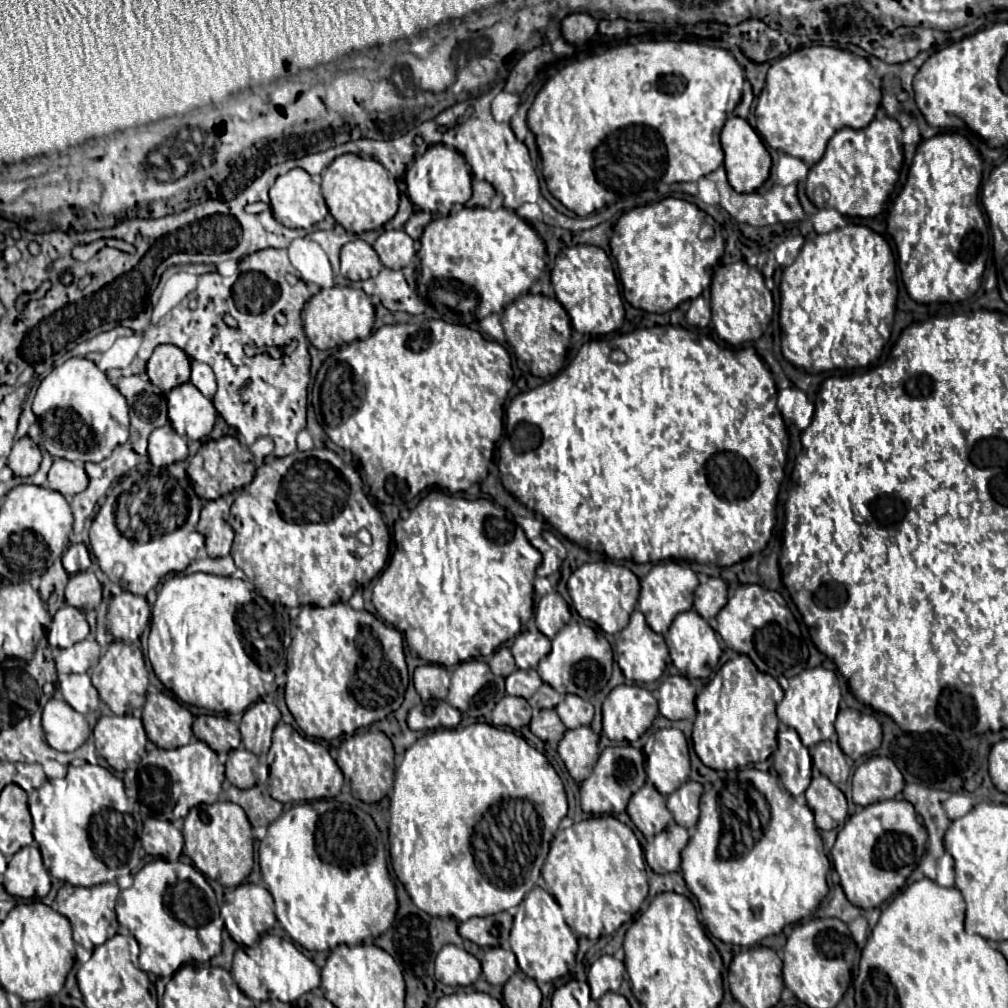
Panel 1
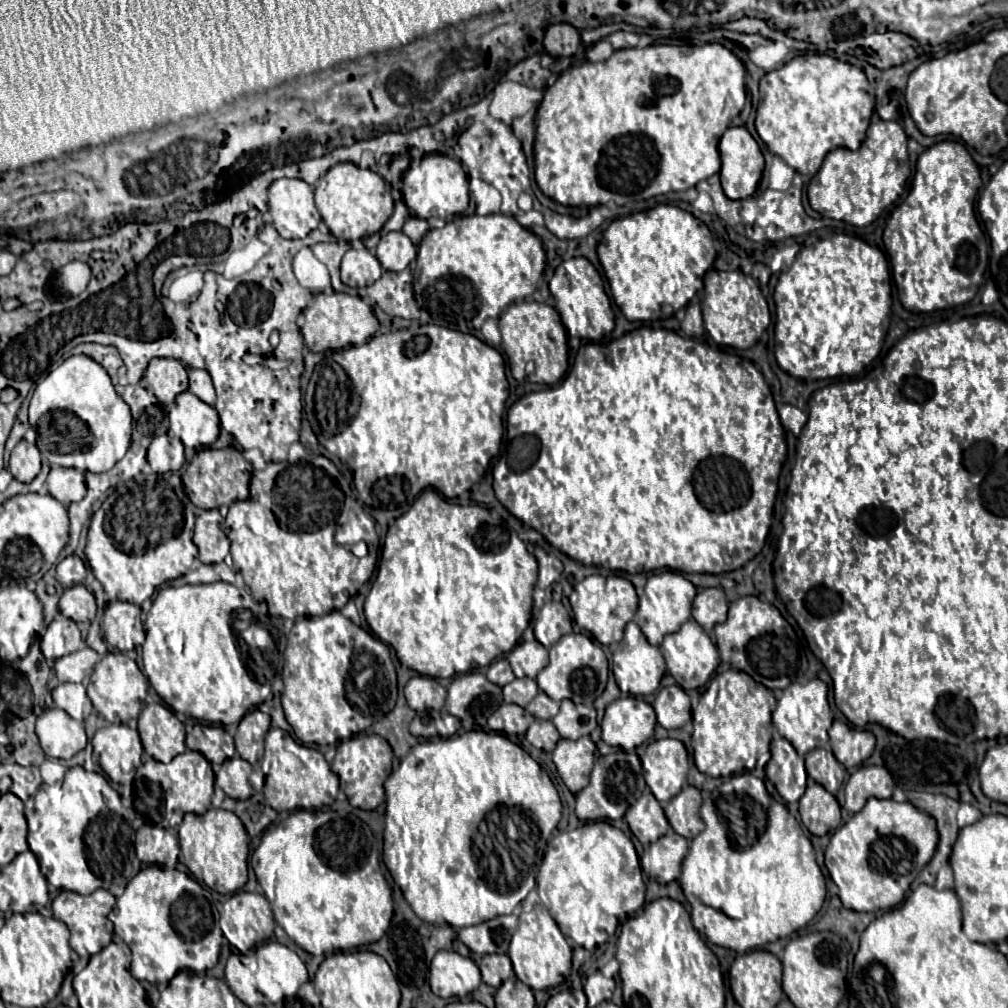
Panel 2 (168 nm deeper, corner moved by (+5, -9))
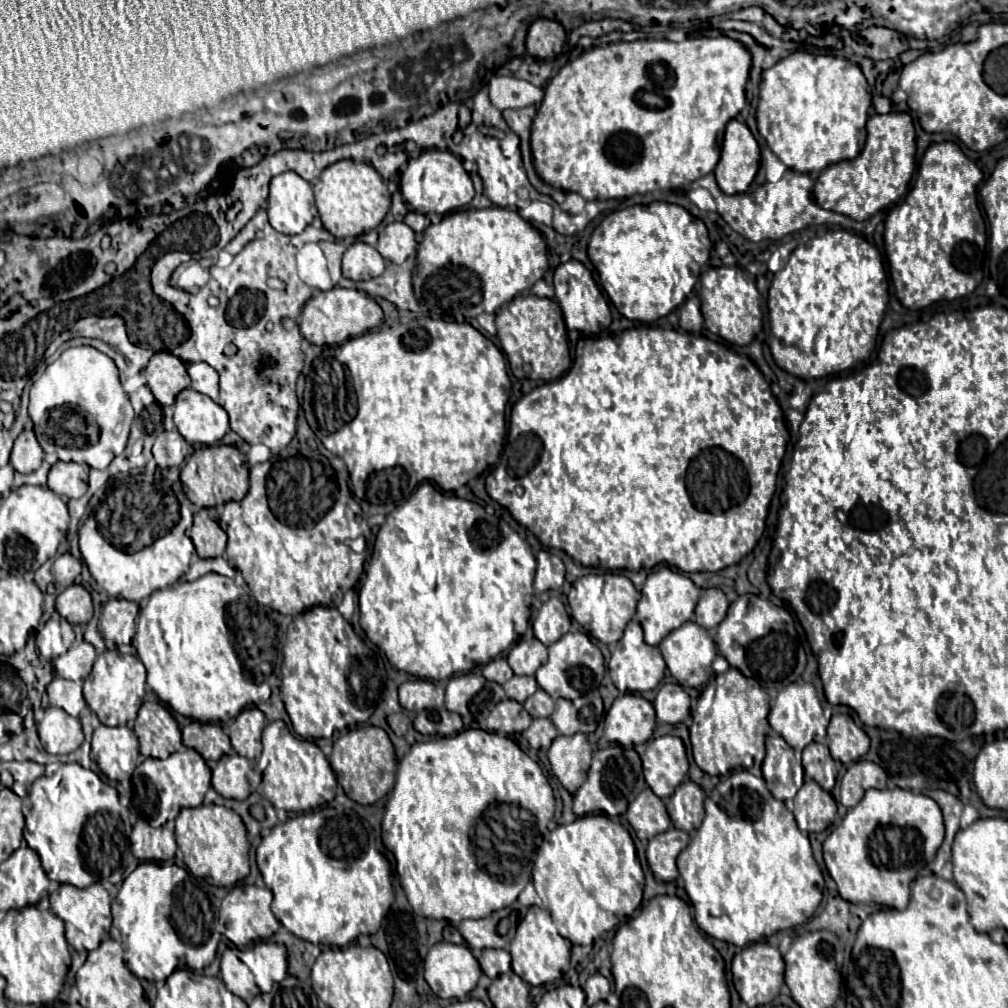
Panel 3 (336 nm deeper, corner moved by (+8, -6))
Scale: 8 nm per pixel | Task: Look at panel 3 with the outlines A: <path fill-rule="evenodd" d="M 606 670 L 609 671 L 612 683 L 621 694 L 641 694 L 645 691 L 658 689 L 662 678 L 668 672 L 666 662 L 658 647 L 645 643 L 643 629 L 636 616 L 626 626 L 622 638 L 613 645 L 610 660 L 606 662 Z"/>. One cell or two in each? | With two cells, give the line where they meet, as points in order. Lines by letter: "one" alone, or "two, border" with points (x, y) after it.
A: one

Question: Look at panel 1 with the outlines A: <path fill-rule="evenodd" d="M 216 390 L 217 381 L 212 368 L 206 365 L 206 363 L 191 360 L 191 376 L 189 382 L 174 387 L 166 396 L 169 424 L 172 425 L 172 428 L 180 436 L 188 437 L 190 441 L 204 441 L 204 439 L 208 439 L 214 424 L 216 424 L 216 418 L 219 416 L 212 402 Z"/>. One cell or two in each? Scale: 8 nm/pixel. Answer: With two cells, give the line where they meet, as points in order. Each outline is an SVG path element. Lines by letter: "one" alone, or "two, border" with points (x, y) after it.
A: two, border (189, 382), (200, 391), (211, 399)

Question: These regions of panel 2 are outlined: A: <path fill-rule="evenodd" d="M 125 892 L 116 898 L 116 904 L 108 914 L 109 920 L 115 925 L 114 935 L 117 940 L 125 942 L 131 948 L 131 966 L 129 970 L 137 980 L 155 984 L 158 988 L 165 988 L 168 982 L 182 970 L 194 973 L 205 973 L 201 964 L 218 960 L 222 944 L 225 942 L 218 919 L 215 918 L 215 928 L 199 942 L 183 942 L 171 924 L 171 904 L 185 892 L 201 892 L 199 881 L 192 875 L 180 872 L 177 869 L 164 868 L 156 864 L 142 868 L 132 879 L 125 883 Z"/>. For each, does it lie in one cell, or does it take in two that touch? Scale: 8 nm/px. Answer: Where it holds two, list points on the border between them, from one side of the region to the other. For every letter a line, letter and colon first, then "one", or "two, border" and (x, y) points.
A: one

